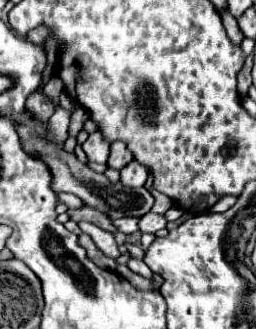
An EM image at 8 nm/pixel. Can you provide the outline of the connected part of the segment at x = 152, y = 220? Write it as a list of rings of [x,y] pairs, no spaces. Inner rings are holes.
[[[153,212],[145,214],[145,216],[141,218],[141,222],[139,222],[141,232],[151,232],[151,234],[155,234],[157,230],[161,230],[161,228],[165,228],[165,226],[167,226],[167,218],[165,218],[163,214],[153,214]]]

